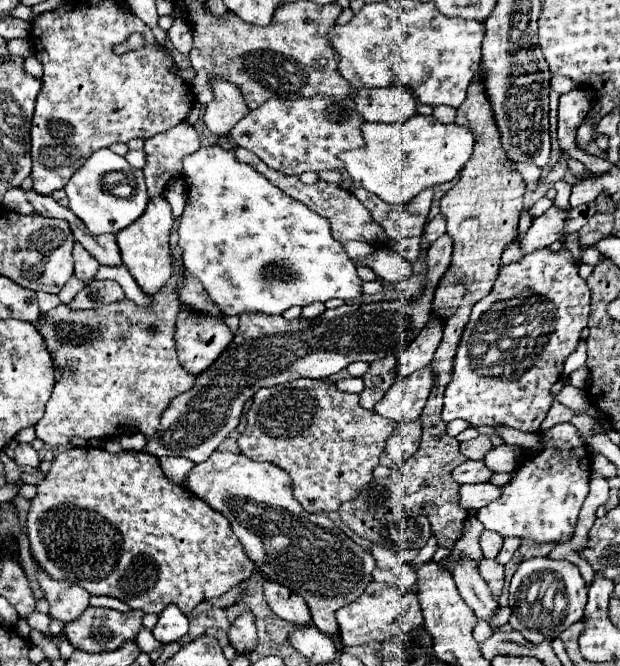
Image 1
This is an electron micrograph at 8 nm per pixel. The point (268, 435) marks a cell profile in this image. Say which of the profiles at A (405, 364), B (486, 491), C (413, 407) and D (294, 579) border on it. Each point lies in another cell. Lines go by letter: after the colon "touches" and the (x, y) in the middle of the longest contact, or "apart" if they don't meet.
A: apart
B: apart
C: touches (385, 417)
D: touches (290, 480)

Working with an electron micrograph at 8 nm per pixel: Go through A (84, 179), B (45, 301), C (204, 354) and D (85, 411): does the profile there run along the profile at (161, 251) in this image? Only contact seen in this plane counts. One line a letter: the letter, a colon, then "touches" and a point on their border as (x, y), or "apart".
A: touches (136, 219)
B: apart
C: apart
D: touches (167, 280)

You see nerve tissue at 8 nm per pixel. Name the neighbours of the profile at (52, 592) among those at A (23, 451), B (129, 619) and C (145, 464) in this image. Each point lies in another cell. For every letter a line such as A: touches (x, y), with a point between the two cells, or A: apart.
A: apart
B: touches (79, 616)
C: touches (66, 581)

